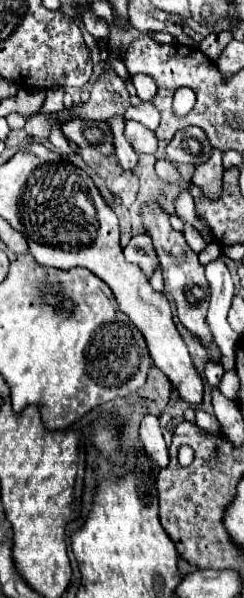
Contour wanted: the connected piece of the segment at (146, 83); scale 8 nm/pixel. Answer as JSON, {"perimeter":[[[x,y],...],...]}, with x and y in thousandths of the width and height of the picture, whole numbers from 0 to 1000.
{"perimeter":[[[566,122],[541,127],[541,137],[553,149],[561,149],[561,159],[586,169],[619,169],[627,159],[643,156],[643,139],[627,139],[627,130],[602,124]]]}

